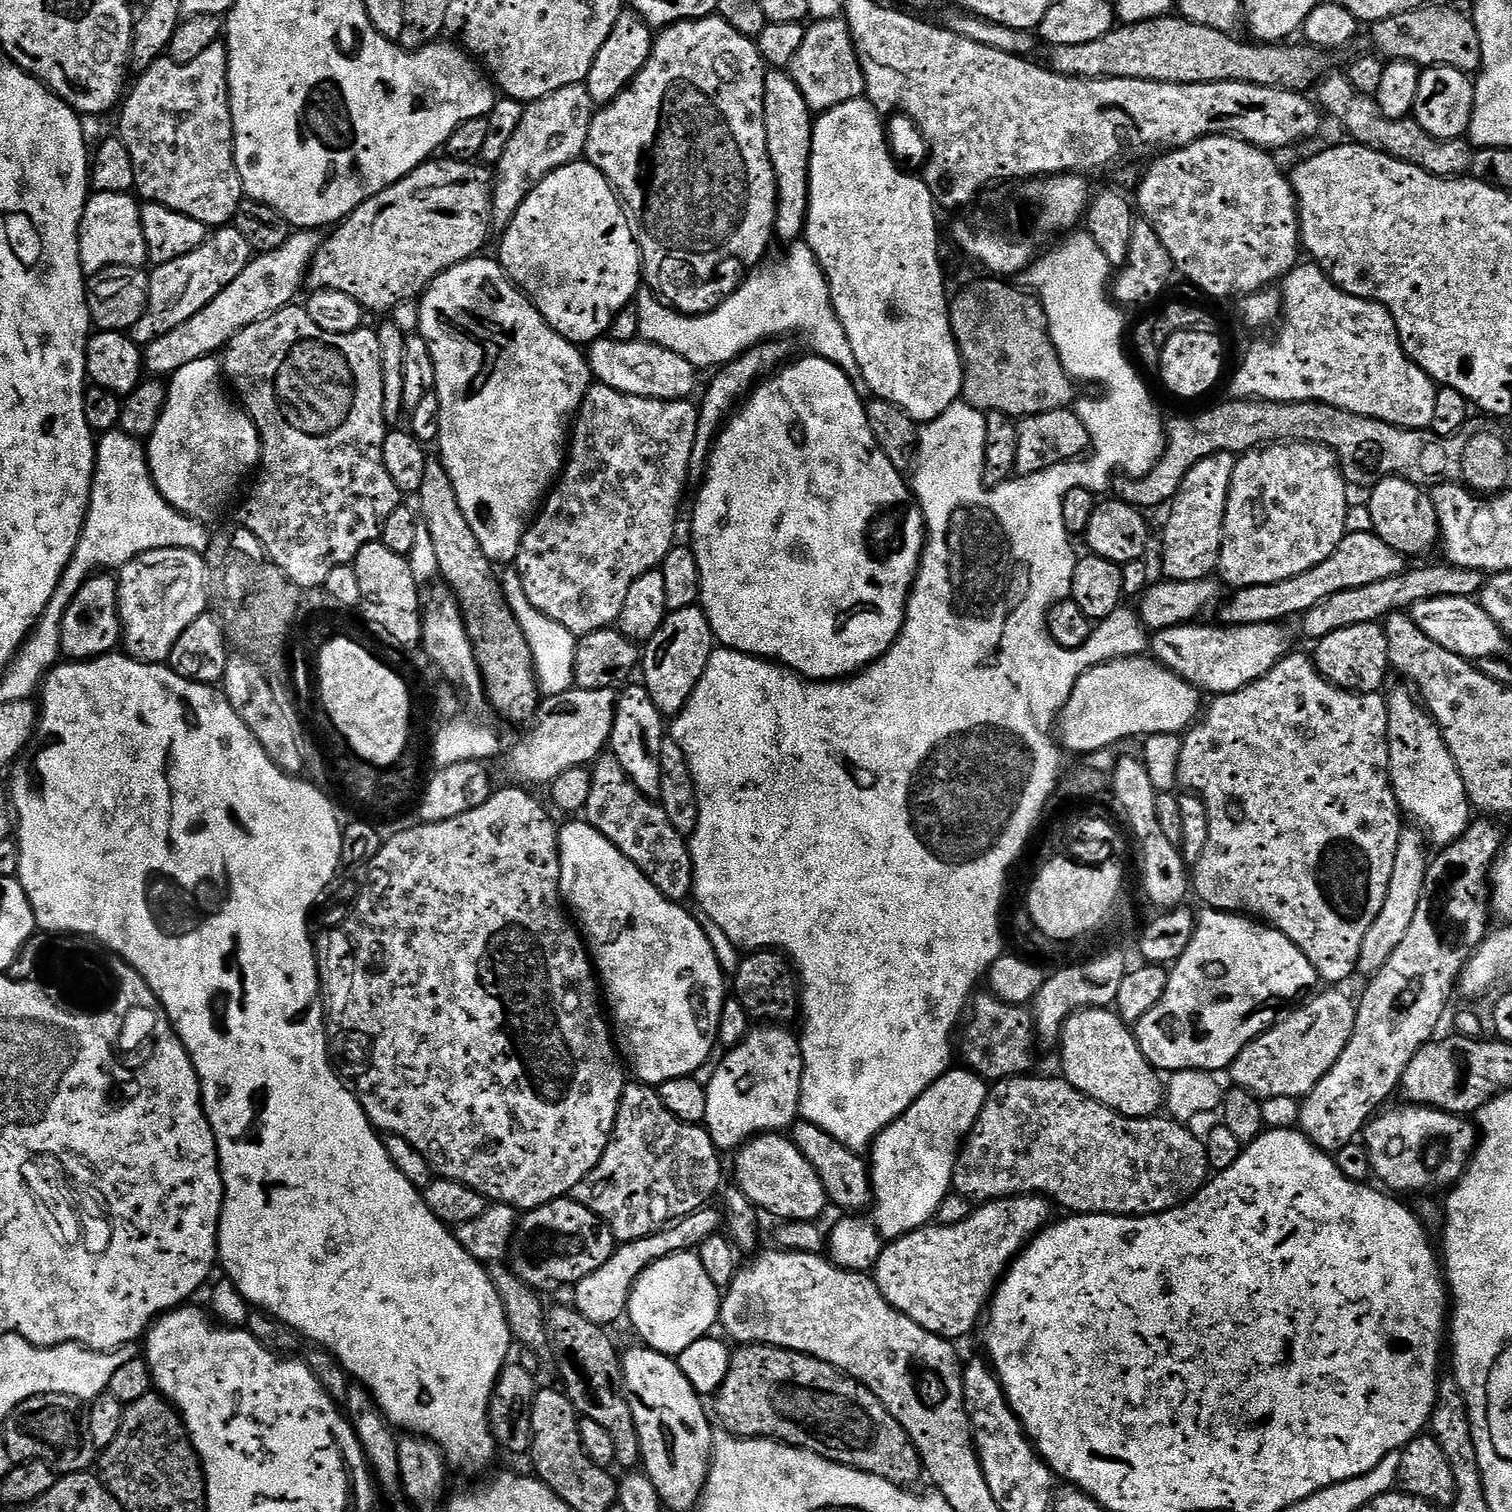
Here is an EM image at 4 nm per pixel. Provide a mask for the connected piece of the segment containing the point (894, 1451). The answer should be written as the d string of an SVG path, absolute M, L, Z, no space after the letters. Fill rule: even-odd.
M746 1344L737 1347L732 1352L732 1361L730 1370L726 1374L726 1382L722 1382L719 1392L714 1397L716 1403L715 1419L721 1420L723 1431L731 1432L733 1436L743 1436L745 1438L763 1438L766 1440L775 1440L781 1444L789 1444L791 1448L803 1448L806 1452L813 1452L819 1456L825 1456L827 1460L832 1460L835 1464L844 1464L847 1468L857 1468L860 1472L869 1472L871 1476L877 1476L883 1480L889 1480L891 1484L901 1486L916 1486L922 1480L922 1461L920 1455L916 1453L916 1447L913 1446L912 1440L906 1434L906 1430L890 1415L886 1406L876 1397L867 1386L860 1383L859 1380L840 1372L834 1366L822 1362L813 1356L807 1356L801 1352L791 1352L785 1348L775 1348L769 1344Z

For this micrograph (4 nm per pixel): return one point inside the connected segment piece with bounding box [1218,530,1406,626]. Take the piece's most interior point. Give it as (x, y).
(1361, 558)

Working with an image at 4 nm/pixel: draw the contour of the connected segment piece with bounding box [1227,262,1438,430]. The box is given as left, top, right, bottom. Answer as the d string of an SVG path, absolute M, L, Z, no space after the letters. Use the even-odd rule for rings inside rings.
M1297 263L1282 281L1284 310L1280 333L1273 340L1260 340L1249 346L1240 369L1232 376L1227 395L1238 400L1317 400L1354 414L1390 422L1399 428L1431 429L1437 385L1404 353L1400 331L1396 329L1391 314L1373 300L1363 300L1343 292L1319 264L1304 263Z

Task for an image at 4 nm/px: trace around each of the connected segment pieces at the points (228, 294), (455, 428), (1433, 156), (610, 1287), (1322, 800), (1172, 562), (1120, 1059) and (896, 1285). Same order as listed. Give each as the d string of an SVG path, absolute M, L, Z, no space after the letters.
M296 230L278 250L257 255L246 266L246 270L242 270L242 274L238 274L230 286L222 289L218 298L198 310L194 318L182 322L178 330L172 330L170 334L164 334L162 338L146 345L143 353L147 371L156 378L171 377L173 372L186 366L186 362L194 362L227 348L239 332L246 330L246 326L289 307L295 301L292 299L299 294L300 287L305 287L309 267L321 243L319 231Z
M473 258L446 270L432 283L424 295L419 297L420 330L419 335L430 346L430 354L434 358L436 371L436 387L434 389L438 402L442 406L440 415L440 439L438 441L438 459L446 466L446 474L450 474L450 482L454 482L454 494L458 494L458 506L462 506L462 514L466 514L466 522L470 522L470 530L478 537L478 546L486 554L493 565L511 565L520 553L520 544L528 532L529 524L533 523L542 501L550 489L557 483L558 477L566 463L566 445L570 440L570 425L579 412L594 383L592 368L588 357L577 345L571 344L562 334L558 334L542 318L535 304L517 285L512 283L508 273L500 265L499 259L484 260Z
M1325 75L1321 79L1314 92L1314 96L1317 96L1315 99L1327 115L1329 112L1352 135L1349 137L1355 143L1378 150L1387 156L1398 158L1407 164L1418 166L1435 176L1464 178L1471 173L1474 148L1467 139L1439 140L1434 138L1434 134L1426 134L1426 130L1422 130L1422 126L1414 118L1406 120L1386 118L1386 114L1382 114L1376 99L1359 92L1349 82L1347 75L1332 75Z
M702 1207L694 1214L684 1216L681 1220L675 1221L661 1228L659 1232L644 1238L621 1243L605 1264L598 1266L598 1270L594 1270L592 1274L576 1283L574 1286L574 1292L576 1292L574 1306L583 1316L590 1318L590 1322L601 1326L609 1326L608 1324L614 1323L615 1320L621 1319L623 1321L628 1310L628 1299L632 1288L636 1285L639 1276L651 1264L675 1252L691 1252L699 1249L700 1245L721 1231L721 1209L712 1207Z
M1299 650L1278 661L1274 670L1253 684L1237 692L1217 695L1213 700L1216 701L1209 708L1207 705L1202 719L1183 733L1178 762L1179 783L1199 795L1210 818L1210 838L1206 838L1206 850L1202 850L1191 873L1191 887L1209 909L1263 918L1310 958L1317 977L1328 983L1325 985L1343 985L1340 983L1357 971L1366 930L1370 930L1370 922L1378 918L1378 910L1382 910L1382 902L1386 902L1386 889L1390 886L1390 874L1394 874L1394 854L1398 854L1398 838L1402 831L1400 804L1392 791L1388 773L1388 701L1380 692L1347 692L1334 686L1322 678L1315 659L1311 655L1303 656Z
M1219 452L1213 456L1202 458L1202 462L1194 465L1182 478L1178 494L1172 499L1167 509L1168 521L1164 524L1164 573L1169 580L1178 582L1194 582L1207 580L1219 569L1220 547L1222 546L1222 530L1224 529L1224 515L1226 502L1230 494L1230 478L1234 478L1234 466L1237 457L1231 452Z
M1083 1008L1075 1012L1064 1024L1059 1048L1063 1079L1102 1106L1135 1120L1147 1120L1165 1107L1166 1088L1161 1073L1142 1054L1135 1031L1115 1011Z
M1008 1196L1005 1200L981 1203L969 1214L966 1222L958 1222L958 1226L933 1223L907 1232L891 1241L878 1258L874 1269L878 1290L894 1310L906 1314L906 1318L918 1322L918 1326L946 1341L957 1342L970 1335L976 1323L978 1328L1008 1265L1020 1255L1025 1244L1040 1233L1041 1228L1048 1227L1053 1219L1052 1211L1053 1205L1043 1196Z

